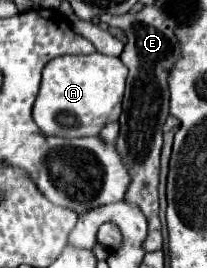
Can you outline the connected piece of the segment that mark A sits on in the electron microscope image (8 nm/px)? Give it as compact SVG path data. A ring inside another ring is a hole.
M102 53L62 55L52 59L42 73L40 93L32 117L44 135L90 137L98 135L106 123L118 121L124 95L126 67L118 57Z

